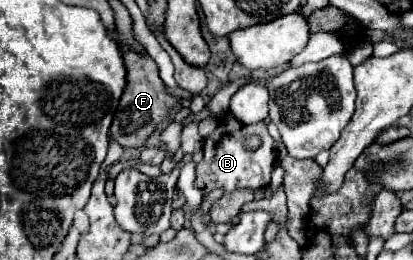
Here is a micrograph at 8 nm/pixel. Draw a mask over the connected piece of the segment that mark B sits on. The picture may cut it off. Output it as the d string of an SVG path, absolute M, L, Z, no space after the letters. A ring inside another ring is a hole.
M230 117L220 125L216 133L204 139L204 159L202 163L196 165L196 187L202 191L212 191L216 187L222 187L226 191L234 191L240 187L250 187L250 189L260 189L270 185L270 173L272 165L276 161L274 157L274 139L268 135L264 123L254 123L254 125L242 125L236 117ZM258 135L260 137L260 147L250 151L246 149L246 141Z

